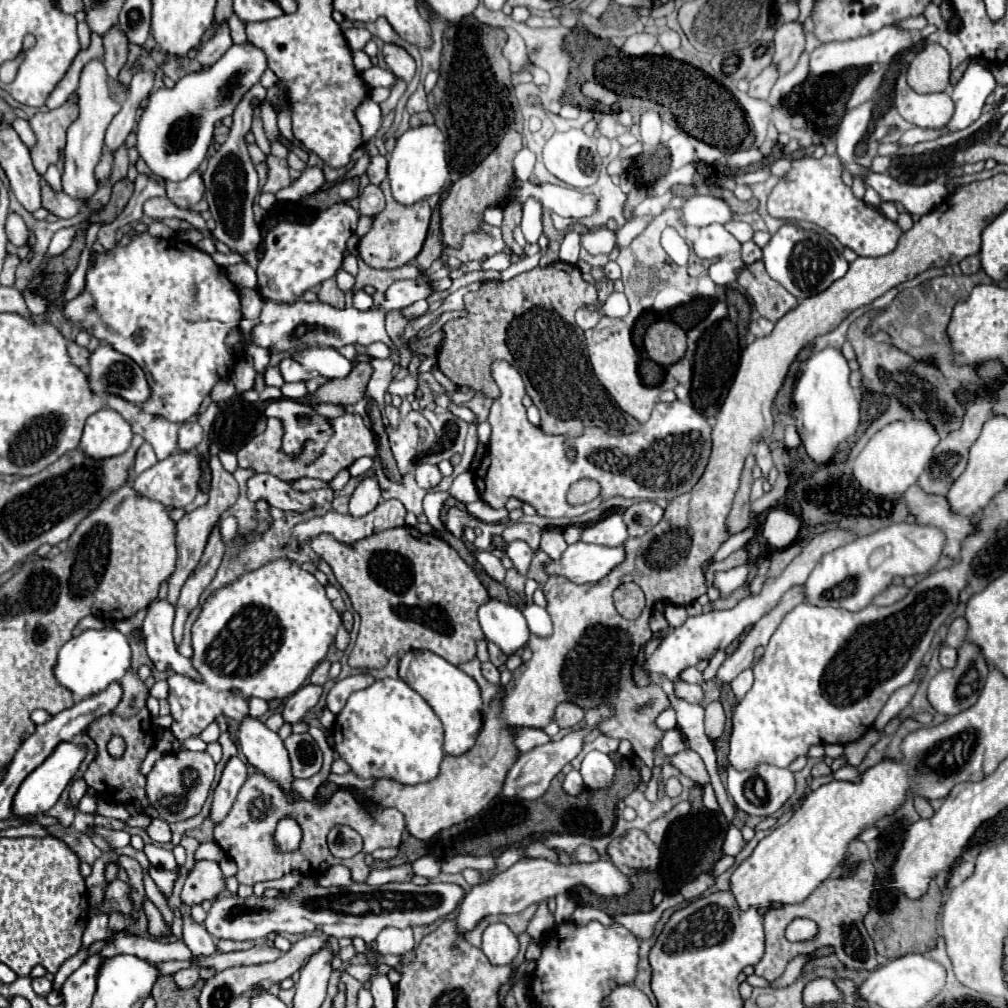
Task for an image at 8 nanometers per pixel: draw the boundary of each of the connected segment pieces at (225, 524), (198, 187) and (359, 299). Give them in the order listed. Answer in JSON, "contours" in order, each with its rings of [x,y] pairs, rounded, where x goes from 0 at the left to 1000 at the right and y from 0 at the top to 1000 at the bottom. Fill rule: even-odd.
{"contours":[[[[233,512],[221,514],[217,524],[219,524],[219,534],[221,534],[223,538],[227,538],[227,536],[233,532],[233,528],[235,528],[235,514],[233,514]]],[[[191,171],[182,181],[166,181],[164,188],[166,188],[166,196],[174,204],[178,204],[178,206],[191,206],[199,198],[203,187],[201,187],[201,179],[199,179],[197,171]]],[[[354,288],[354,290],[350,292],[350,304],[352,304],[354,308],[362,310],[362,308],[366,308],[366,306],[370,304],[370,296],[368,296],[366,292],[362,292],[360,288]]]]}

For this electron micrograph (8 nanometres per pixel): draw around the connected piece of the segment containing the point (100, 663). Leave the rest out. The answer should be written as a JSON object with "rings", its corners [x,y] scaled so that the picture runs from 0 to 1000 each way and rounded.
{"rings":[[[84,625],[82,629],[70,633],[57,651],[53,663],[57,679],[72,687],[76,692],[88,692],[102,687],[110,677],[120,675],[130,661],[130,643],[124,629],[118,625]]]}

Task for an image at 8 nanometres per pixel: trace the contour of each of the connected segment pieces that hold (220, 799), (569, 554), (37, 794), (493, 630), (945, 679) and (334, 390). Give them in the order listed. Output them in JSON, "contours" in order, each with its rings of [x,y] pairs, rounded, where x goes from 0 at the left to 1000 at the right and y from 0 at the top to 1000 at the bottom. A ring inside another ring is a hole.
{"contours":[[[[235,750],[228,752],[213,782],[213,788],[211,788],[211,798],[209,798],[209,808],[207,808],[211,817],[219,817],[219,813],[227,808],[237,782],[241,780],[245,771],[244,758]]],[[[570,538],[553,556],[545,556],[539,565],[543,571],[561,571],[570,579],[594,577],[620,554],[618,542],[598,544],[592,540]]],[[[64,736],[64,738],[57,738],[57,742],[49,748],[49,752],[39,758],[21,778],[21,782],[17,784],[15,792],[13,792],[13,806],[19,810],[29,810],[29,808],[41,808],[47,806],[61,790],[61,786],[66,782],[66,778],[72,774],[72,770],[76,768],[80,756],[84,754],[86,744],[82,738],[72,738],[72,736]]],[[[485,593],[473,603],[473,611],[481,633],[491,637],[501,649],[513,647],[523,639],[525,623],[513,601]]],[[[957,637],[953,643],[951,643],[951,655],[949,655],[949,661],[943,663],[943,665],[934,665],[928,673],[924,673],[922,677],[922,696],[924,700],[936,708],[936,710],[947,710],[947,708],[953,708],[955,704],[963,702],[971,688],[973,688],[973,683],[977,679],[977,673],[979,673],[979,657],[975,655],[973,647],[969,645],[969,641],[965,641],[963,637]]],[[[366,359],[352,361],[350,367],[346,369],[346,373],[326,377],[324,381],[320,381],[313,389],[309,389],[305,393],[305,401],[307,403],[314,403],[314,401],[348,403],[348,401],[354,401],[362,393],[364,379],[366,379]]]]}

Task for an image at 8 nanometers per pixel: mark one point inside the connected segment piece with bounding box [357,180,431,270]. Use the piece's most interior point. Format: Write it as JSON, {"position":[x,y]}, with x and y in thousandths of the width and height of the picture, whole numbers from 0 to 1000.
{"position":[394,233]}

